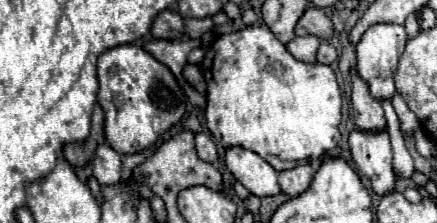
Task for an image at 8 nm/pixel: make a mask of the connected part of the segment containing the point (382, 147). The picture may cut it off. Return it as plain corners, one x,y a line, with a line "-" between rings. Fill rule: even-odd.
352,130
348,146
356,166
368,176
376,194
394,190
396,174
392,168
392,144
388,130

